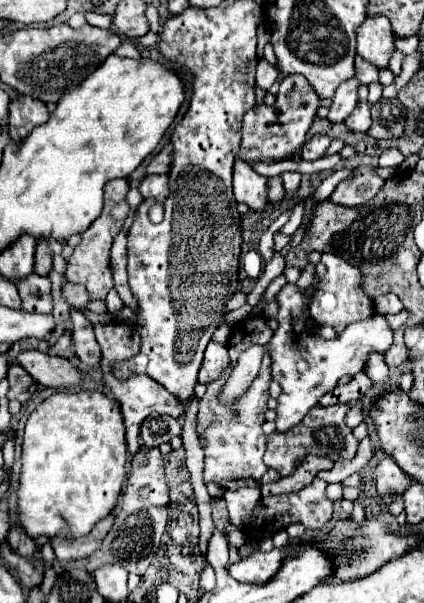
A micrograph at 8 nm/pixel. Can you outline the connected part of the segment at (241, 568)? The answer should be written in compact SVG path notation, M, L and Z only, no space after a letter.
M289 545L287 549L271 549L271 551L255 551L251 555L247 555L245 559L229 565L229 575L241 583L261 583L261 581L269 581L275 571L279 571L279 567L283 565L283 557L295 555L297 545Z

